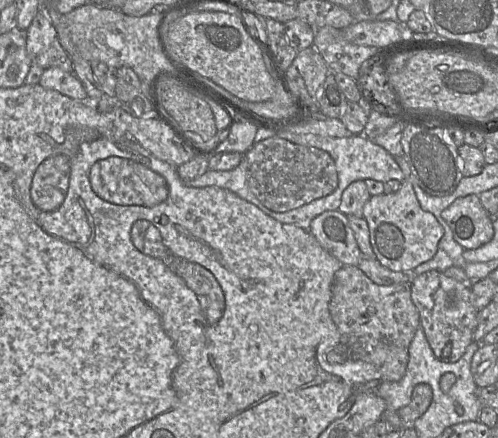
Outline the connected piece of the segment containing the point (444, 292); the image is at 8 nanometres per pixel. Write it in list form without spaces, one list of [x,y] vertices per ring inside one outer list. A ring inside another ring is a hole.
[[[437,270],[416,275],[411,282],[411,298],[420,315],[420,327],[435,356],[444,362],[457,362],[473,342],[479,310],[473,304],[472,282],[460,282]]]

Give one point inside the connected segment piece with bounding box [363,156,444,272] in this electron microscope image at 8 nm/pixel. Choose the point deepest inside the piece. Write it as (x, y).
(402, 235)

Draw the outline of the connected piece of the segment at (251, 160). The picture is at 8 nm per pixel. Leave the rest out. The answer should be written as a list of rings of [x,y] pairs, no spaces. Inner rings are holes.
[[[279,137],[266,138],[246,152],[248,185],[270,210],[287,212],[327,196],[338,186],[335,162],[324,150],[294,144]]]

